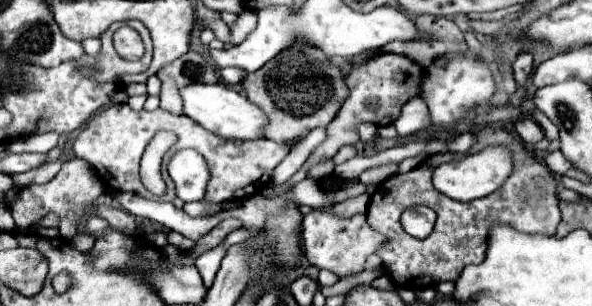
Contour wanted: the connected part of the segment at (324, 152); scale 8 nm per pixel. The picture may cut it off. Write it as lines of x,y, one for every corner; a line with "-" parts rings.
374,52
374,56
370,56
366,62
356,64
346,76
346,86
350,90
350,96
342,104
338,116
328,124
328,128
326,128
328,138
312,152
308,162
281,187
295,186
307,177
310,164
316,164
320,158
332,158
346,144
356,144
356,126
360,122
372,122
376,126
392,124
400,116
400,108
410,98
418,96
420,80
422,80
422,68
418,64
414,64
412,60
398,56
398,54

